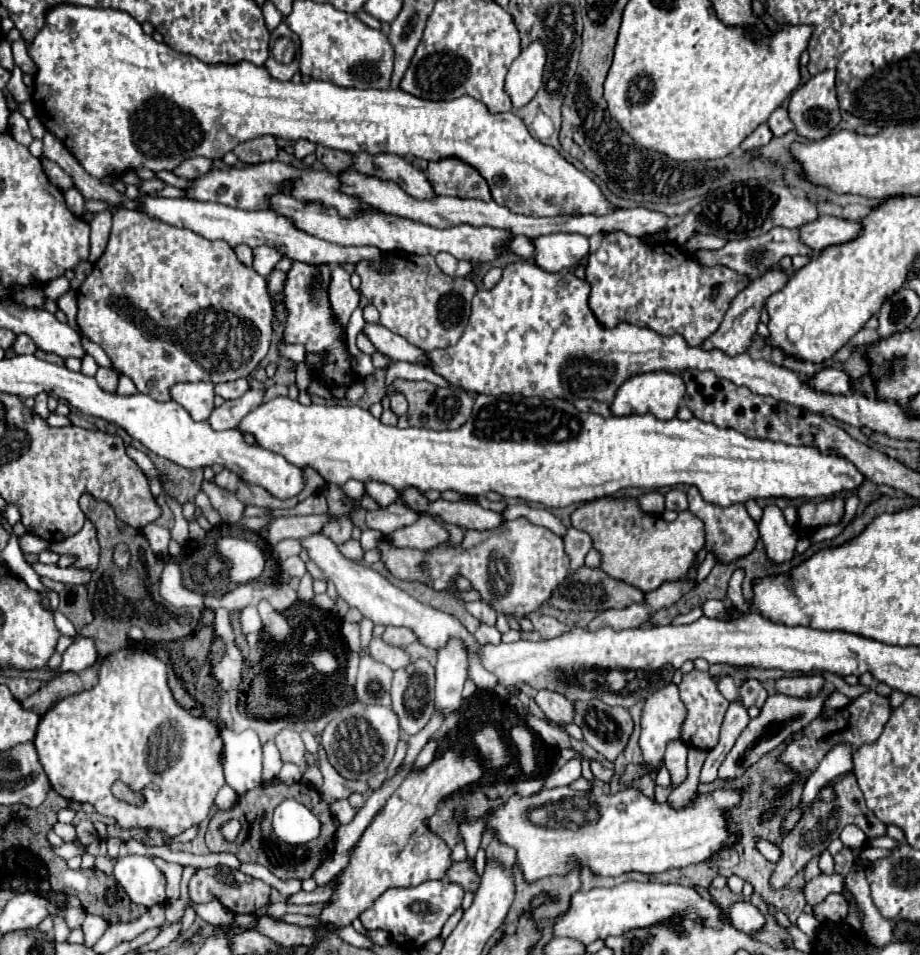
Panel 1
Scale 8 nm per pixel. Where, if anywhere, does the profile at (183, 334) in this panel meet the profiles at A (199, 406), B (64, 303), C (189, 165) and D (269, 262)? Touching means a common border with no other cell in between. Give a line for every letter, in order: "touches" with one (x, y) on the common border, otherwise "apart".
A: touches (188, 381)
B: touches (76, 310)
C: apart
D: touches (258, 273)

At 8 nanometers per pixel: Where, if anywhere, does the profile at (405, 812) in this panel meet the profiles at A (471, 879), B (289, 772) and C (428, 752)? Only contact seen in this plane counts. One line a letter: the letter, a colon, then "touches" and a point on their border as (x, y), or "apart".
A: touches (447, 870)
B: apart
C: touches (423, 767)

